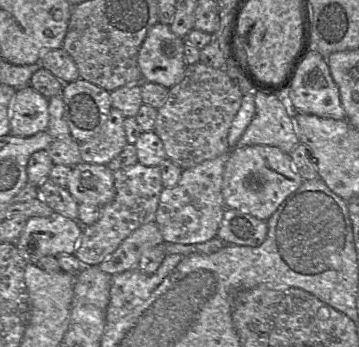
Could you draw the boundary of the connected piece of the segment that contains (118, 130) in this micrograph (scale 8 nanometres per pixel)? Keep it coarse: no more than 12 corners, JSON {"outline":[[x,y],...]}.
{"outline":[[114,107],[101,130],[80,143],[81,161],[107,165],[128,143]]}

